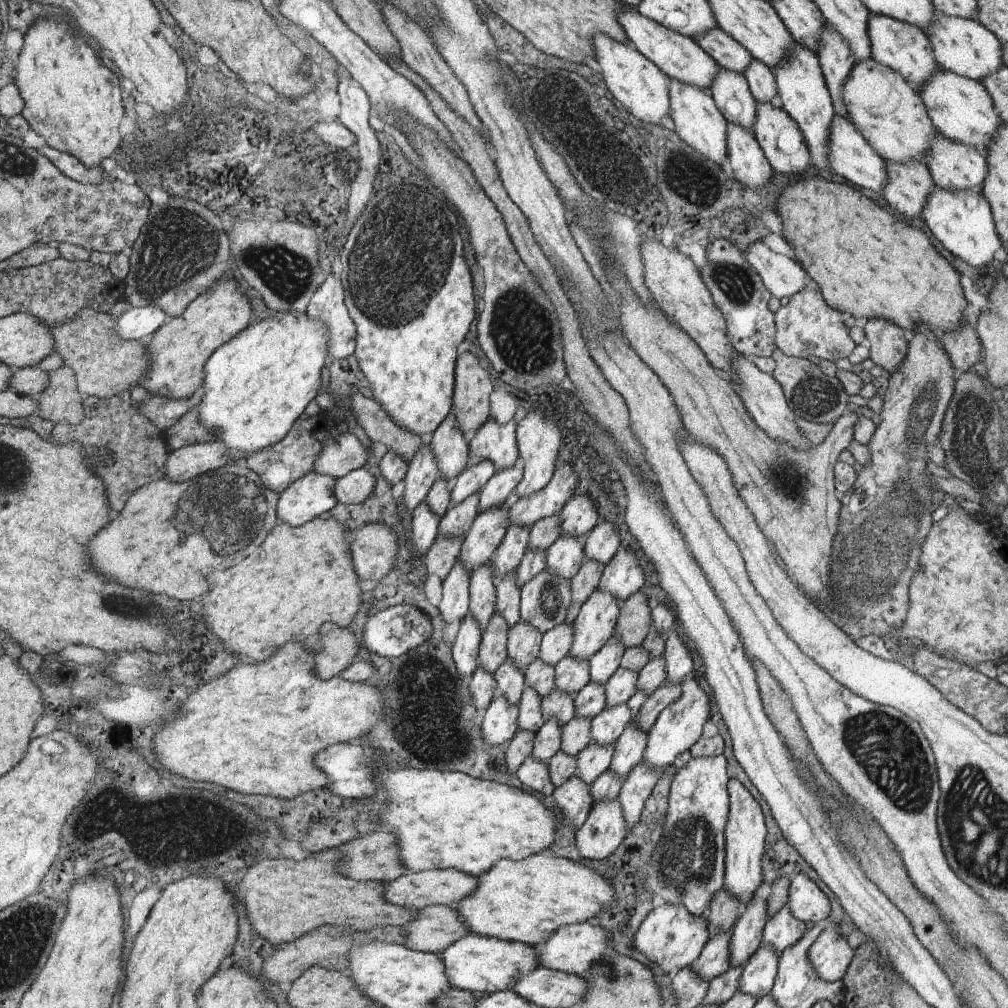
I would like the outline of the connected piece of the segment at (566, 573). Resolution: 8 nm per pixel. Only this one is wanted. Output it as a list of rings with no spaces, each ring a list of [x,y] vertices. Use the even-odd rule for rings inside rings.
[[[560,536],[546,550],[546,566],[552,573],[570,581],[578,574],[582,563],[586,560],[584,543],[586,537]]]

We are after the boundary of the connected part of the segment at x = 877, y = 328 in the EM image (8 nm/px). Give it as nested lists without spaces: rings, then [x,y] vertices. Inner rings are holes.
[[[868,318],[864,328],[865,342],[869,347],[869,358],[872,359],[872,362],[874,362],[876,366],[884,368],[889,376],[904,362],[904,358],[906,358],[909,342],[907,331],[900,326],[896,326],[896,324],[890,322],[890,320],[884,320],[884,318]]]

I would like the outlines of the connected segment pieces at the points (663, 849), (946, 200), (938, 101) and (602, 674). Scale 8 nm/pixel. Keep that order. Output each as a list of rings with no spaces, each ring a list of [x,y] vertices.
[[[724,755],[692,756],[672,778],[668,799],[666,830],[664,840],[652,852],[646,868],[646,888],[658,898],[658,903],[682,904],[694,916],[705,915],[720,890],[725,886],[726,822],[728,822],[728,784]]]
[[[935,185],[924,204],[922,217],[930,232],[946,250],[974,268],[984,268],[990,264],[998,248],[1003,246],[996,232],[991,206],[981,190],[944,190],[942,186]]]
[[[939,67],[918,91],[926,106],[926,114],[939,134],[952,142],[970,144],[984,157],[988,156],[988,144],[1002,126],[1003,120],[994,110],[994,102],[980,81],[964,78]]]
[[[616,631],[611,640],[608,640],[608,643],[589,659],[591,680],[605,685],[620,667],[625,649]]]

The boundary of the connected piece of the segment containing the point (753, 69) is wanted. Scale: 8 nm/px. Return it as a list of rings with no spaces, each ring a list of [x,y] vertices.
[[[753,57],[751,64],[744,70],[743,75],[756,102],[778,103],[774,73],[762,60]]]

